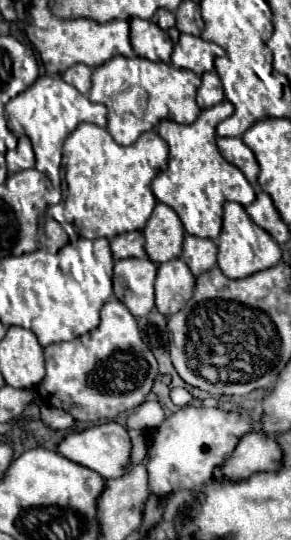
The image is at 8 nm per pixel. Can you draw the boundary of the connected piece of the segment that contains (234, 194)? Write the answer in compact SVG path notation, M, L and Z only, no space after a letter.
M222 101L210 109L204 109L192 125L180 125L168 119L158 125L158 135L170 147L170 159L168 169L152 181L152 193L160 203L172 207L184 229L196 237L218 239L226 201L236 201L242 205L250 205L254 201L254 189L246 181L244 173L236 165L228 163L216 147L216 125L232 113L234 105L230 101Z

